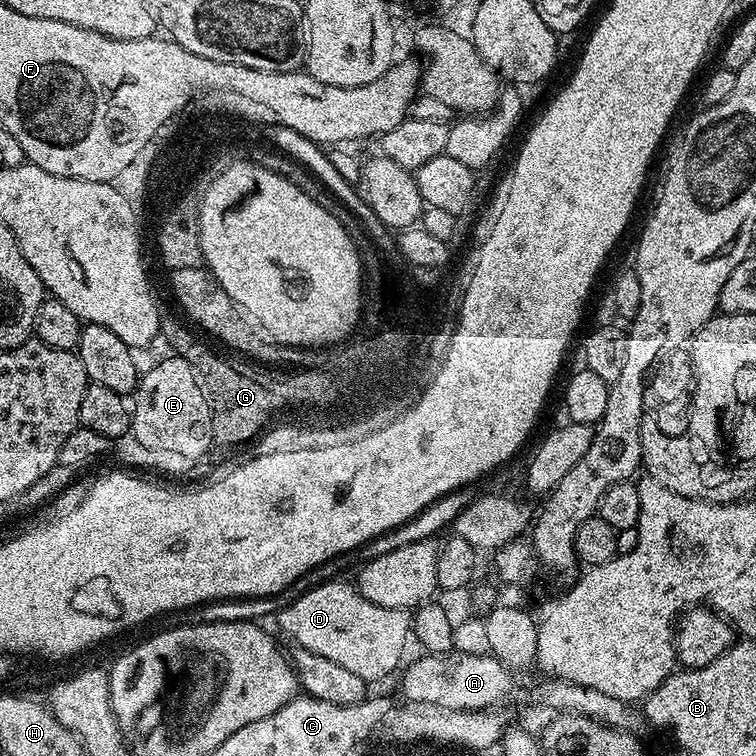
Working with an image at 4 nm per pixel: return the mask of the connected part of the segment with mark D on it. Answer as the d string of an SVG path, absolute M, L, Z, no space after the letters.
M344 578L327 580L284 606L280 628L296 648L322 654L322 658L338 662L338 666L351 670L366 682L380 680L401 667L400 659L408 648L408 640L410 644L412 632L412 616L405 609L368 602L355 583L347 584Z

